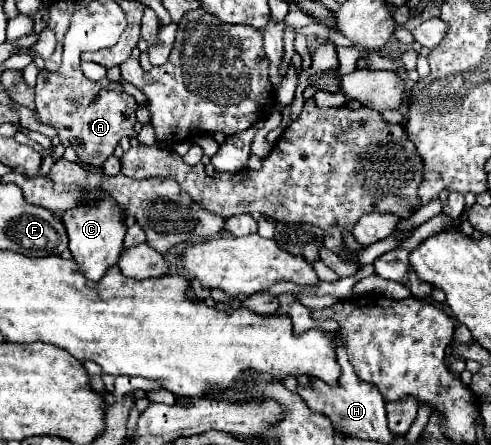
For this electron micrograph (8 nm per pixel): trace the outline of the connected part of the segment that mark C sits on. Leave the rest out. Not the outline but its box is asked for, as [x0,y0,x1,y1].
[62,195,126,281]

